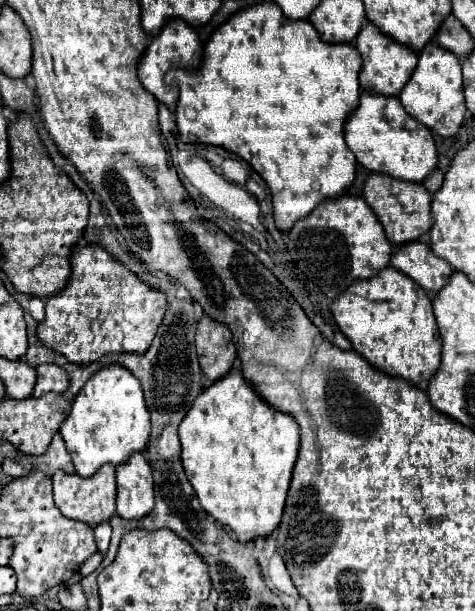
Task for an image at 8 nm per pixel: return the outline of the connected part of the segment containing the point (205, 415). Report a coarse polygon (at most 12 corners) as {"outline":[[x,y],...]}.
{"outline":[[238,368],[178,428],[200,506],[272,534],[298,424]]}

